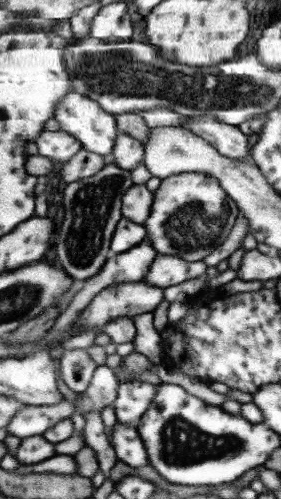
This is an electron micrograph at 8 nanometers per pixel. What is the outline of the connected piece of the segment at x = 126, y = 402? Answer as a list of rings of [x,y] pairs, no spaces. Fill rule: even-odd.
[[[137,379],[121,382],[117,401],[113,407],[119,423],[137,428],[142,417],[149,412],[157,398],[159,385],[152,385]]]

